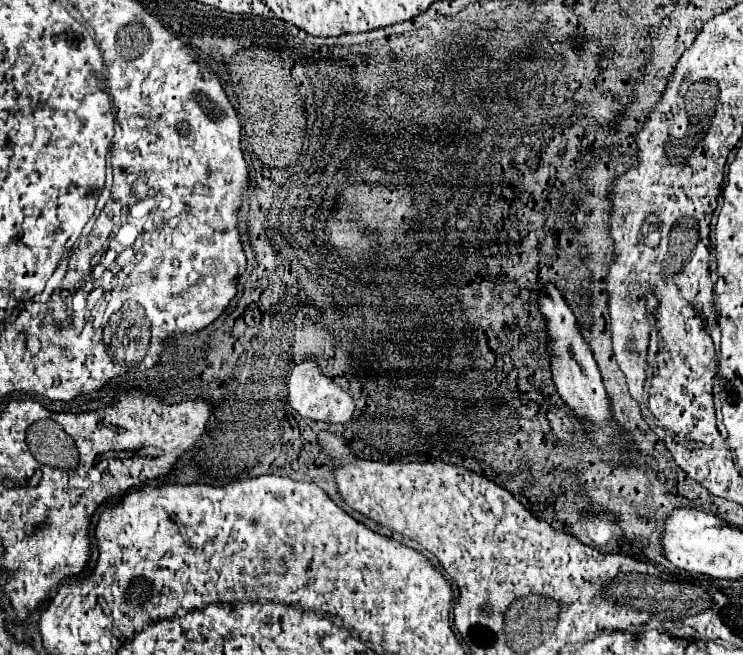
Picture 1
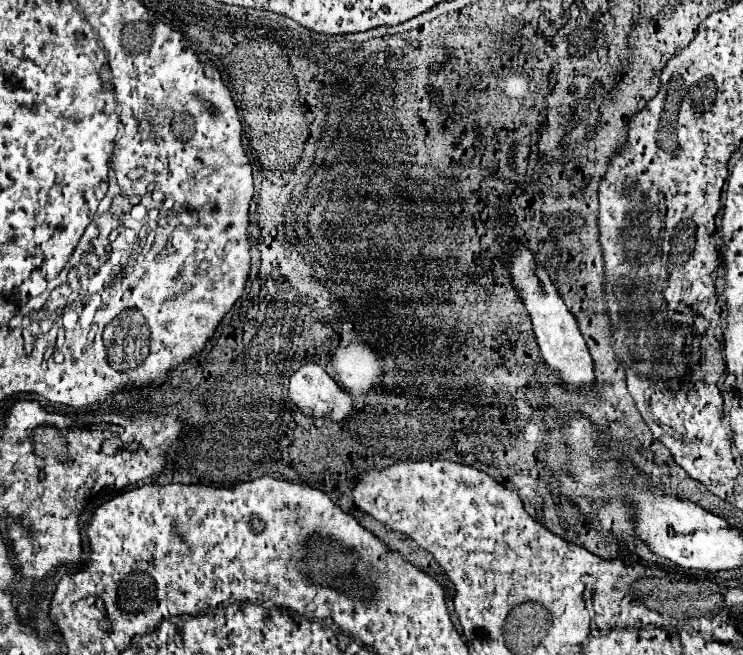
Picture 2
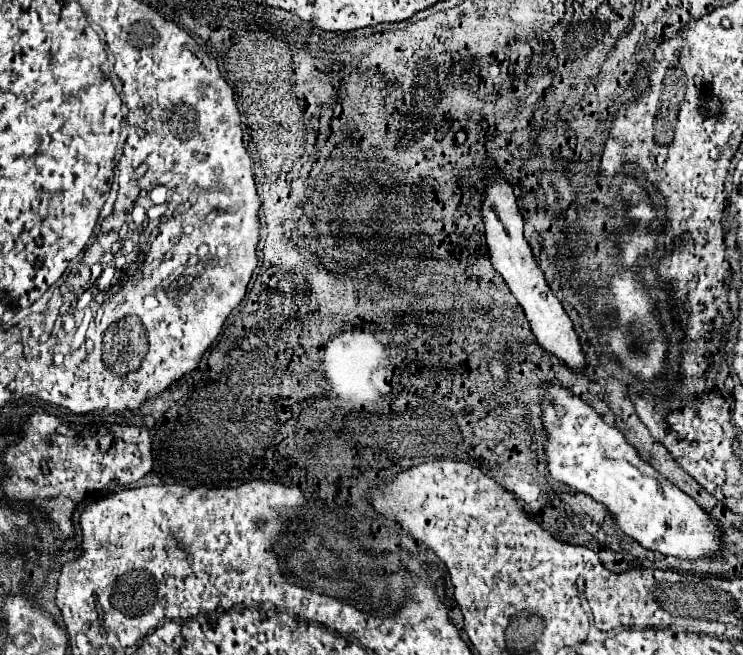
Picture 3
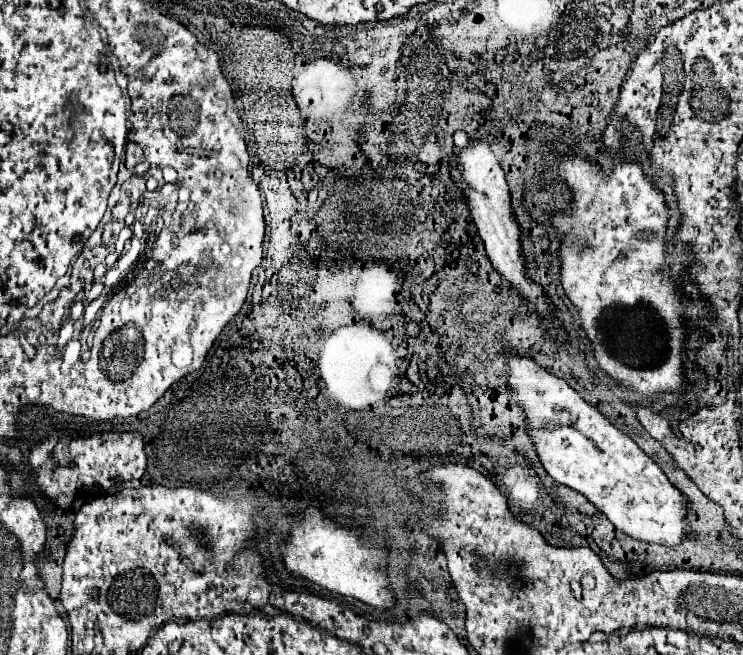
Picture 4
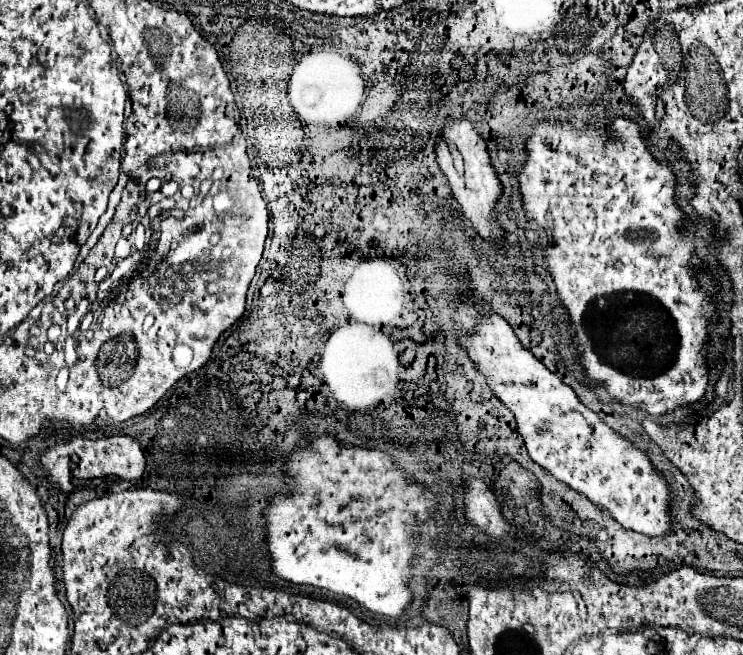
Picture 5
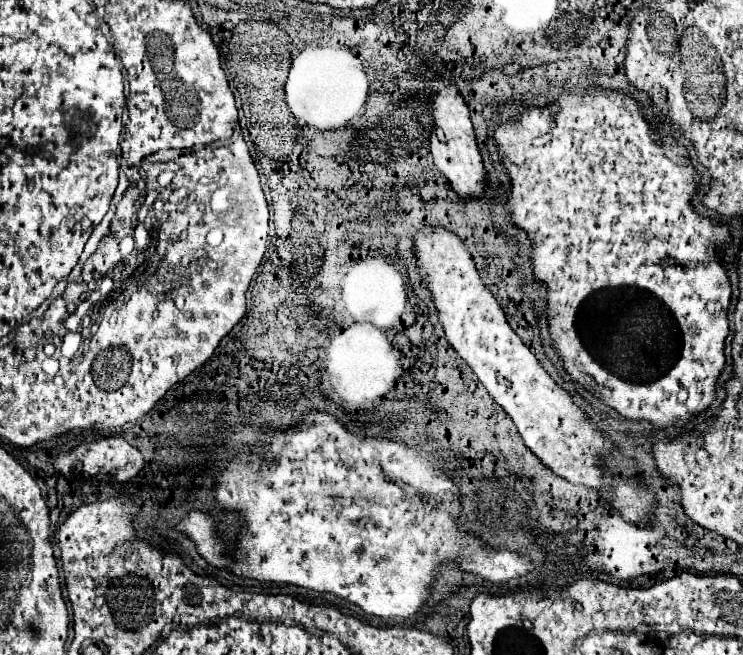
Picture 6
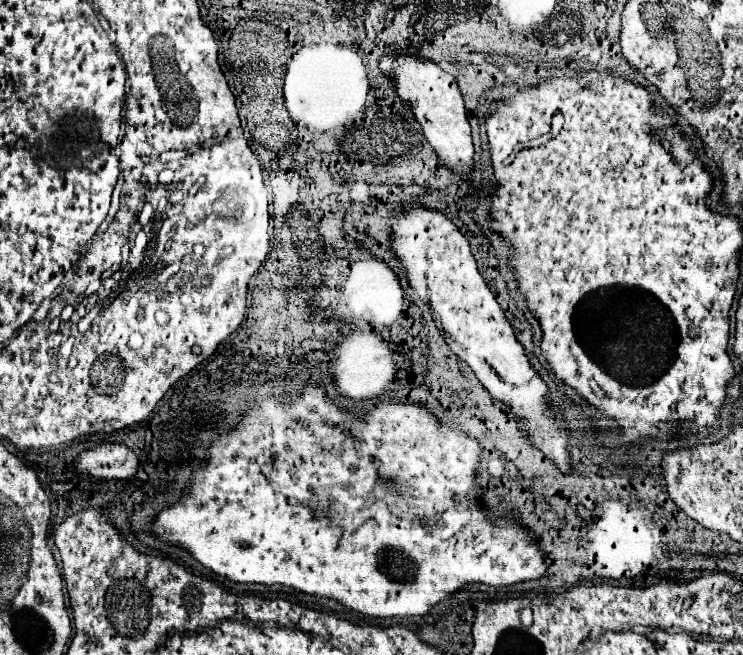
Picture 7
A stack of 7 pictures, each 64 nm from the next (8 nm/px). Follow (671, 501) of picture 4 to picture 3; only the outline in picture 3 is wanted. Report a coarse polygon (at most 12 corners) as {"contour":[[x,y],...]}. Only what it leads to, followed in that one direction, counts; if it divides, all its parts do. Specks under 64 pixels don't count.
{"contour":[[558,384],[540,390],[554,480],[648,550],[722,554],[716,520]]}

